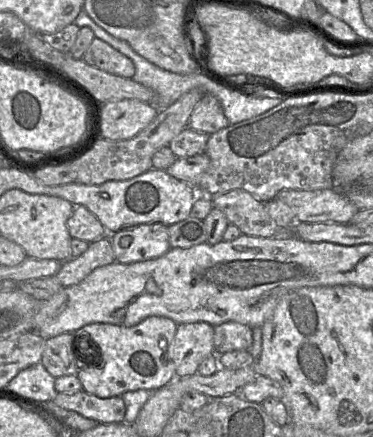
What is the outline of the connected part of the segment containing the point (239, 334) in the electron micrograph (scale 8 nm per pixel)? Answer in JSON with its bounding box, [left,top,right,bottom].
[214,322,252,355]

